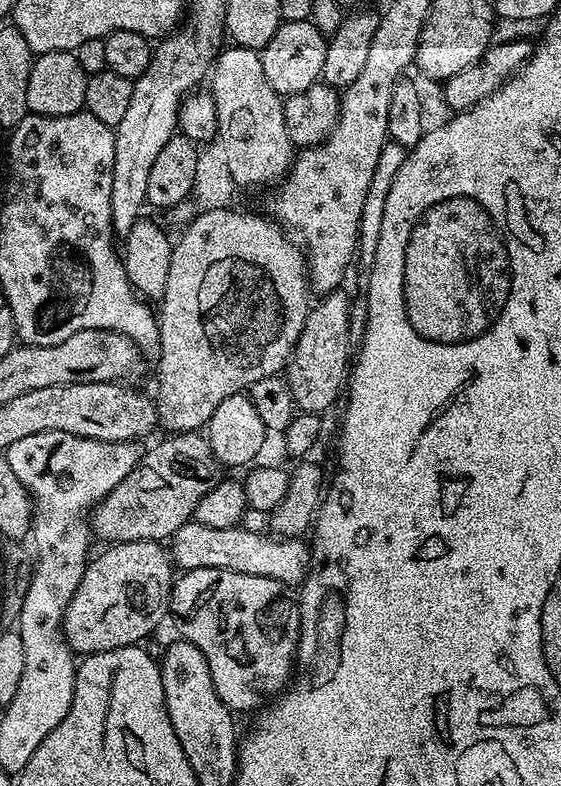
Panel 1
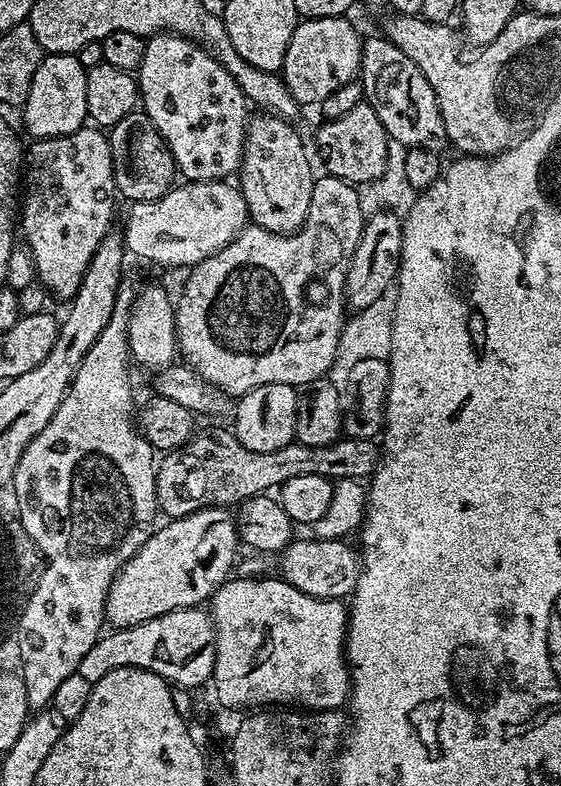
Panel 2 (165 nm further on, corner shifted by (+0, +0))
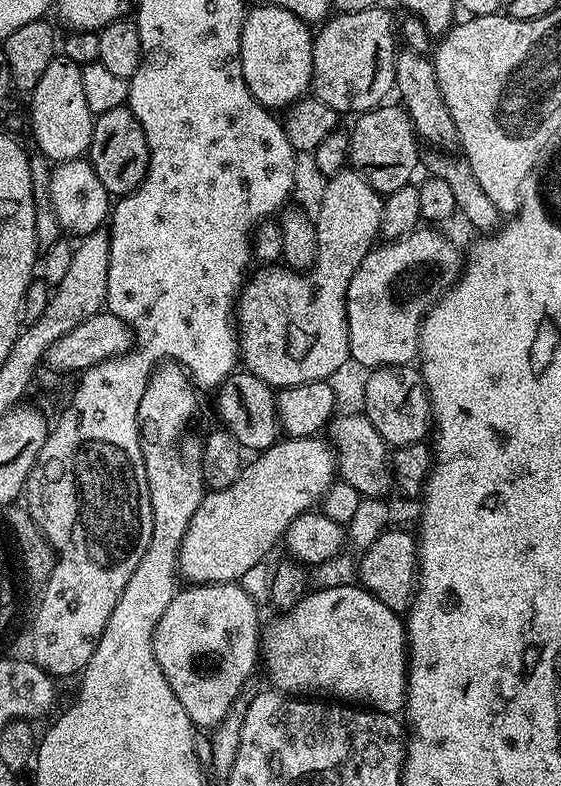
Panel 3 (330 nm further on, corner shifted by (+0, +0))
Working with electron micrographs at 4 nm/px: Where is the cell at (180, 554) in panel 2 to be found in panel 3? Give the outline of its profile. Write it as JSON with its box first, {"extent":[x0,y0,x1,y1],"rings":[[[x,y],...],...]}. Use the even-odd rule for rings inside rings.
{"extent":[178,436,338,585],"rings":[[[316,436],[281,438],[252,459],[256,460],[249,464],[247,461],[241,467],[240,476],[233,484],[209,491],[198,510],[194,510],[194,518],[186,528],[186,538],[182,538],[178,565],[179,575],[193,585],[238,582],[250,567],[267,561],[268,551],[283,541],[290,522],[303,512],[315,509],[338,476],[338,457],[331,443]]]}

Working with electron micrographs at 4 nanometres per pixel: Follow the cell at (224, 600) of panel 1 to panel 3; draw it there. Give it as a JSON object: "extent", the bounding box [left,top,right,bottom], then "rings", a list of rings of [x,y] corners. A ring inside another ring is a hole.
{"extent":[260,583,406,714],"rings":[[[355,583],[334,586],[333,588],[319,588],[309,591],[303,595],[292,608],[287,609],[272,625],[263,629],[260,638],[260,655],[262,657],[262,668],[268,671],[267,683],[277,692],[282,692],[297,698],[331,698],[336,702],[343,702],[348,706],[359,706],[373,712],[387,712],[396,714],[406,704],[406,624],[401,613],[388,608],[374,594],[370,594],[362,586]]]}

